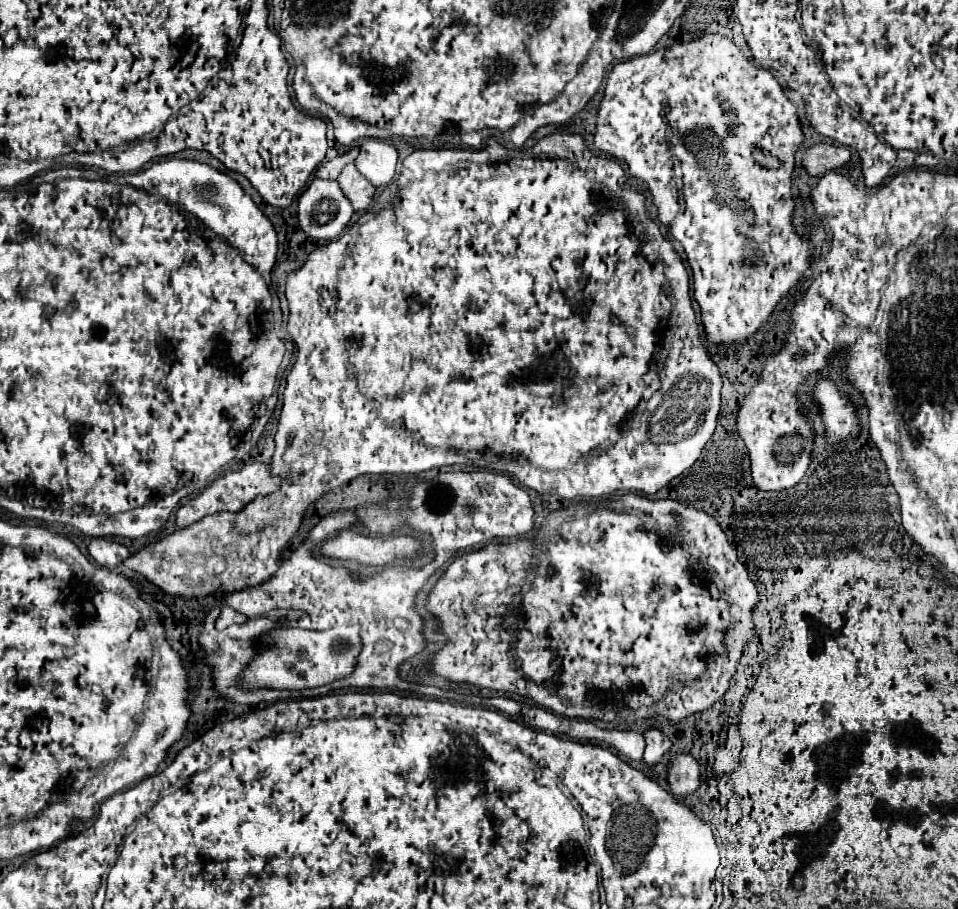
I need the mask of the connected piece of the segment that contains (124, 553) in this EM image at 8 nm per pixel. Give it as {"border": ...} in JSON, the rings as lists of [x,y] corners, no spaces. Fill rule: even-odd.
{"border":[[[92,538],[92,542],[88,544],[88,554],[102,568],[116,568],[130,556],[124,544],[108,540],[108,538]]]}

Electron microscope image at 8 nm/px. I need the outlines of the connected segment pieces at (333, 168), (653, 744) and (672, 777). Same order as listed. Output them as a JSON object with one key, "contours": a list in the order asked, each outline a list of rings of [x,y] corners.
{"contours":[[[[352,148],[350,152],[346,152],[344,156],[336,156],[336,158],[332,158],[332,160],[328,160],[328,162],[324,162],[314,174],[316,174],[316,178],[324,178],[324,180],[336,180],[338,178],[338,174],[342,172],[342,168],[346,166],[346,164],[350,164],[350,162],[354,162],[356,160],[356,156],[358,156],[358,148]]],[[[648,730],[646,732],[646,752],[644,762],[648,766],[656,766],[664,754],[668,754],[672,748],[672,742],[660,732],[660,730]]],[[[680,754],[672,758],[668,768],[668,784],[672,794],[688,796],[700,786],[700,766],[690,754]]]]}

